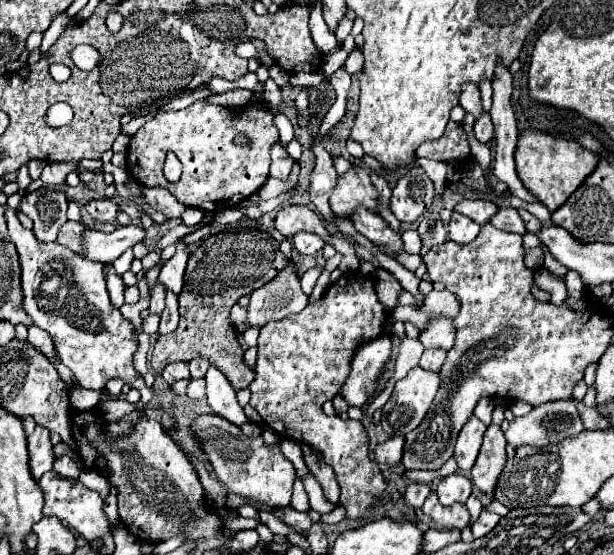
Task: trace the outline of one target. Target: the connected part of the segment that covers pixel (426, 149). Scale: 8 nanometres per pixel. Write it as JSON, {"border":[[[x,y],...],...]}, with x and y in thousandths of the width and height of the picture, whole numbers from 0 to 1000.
{"border":[[[731,218],[721,247],[689,258],[679,268],[679,279],[682,283],[699,283],[699,286],[708,286],[708,290],[748,286],[748,290],[761,294],[767,276],[764,276],[764,258],[761,258],[761,243],[754,236],[754,225],[741,222],[741,218]]]}

